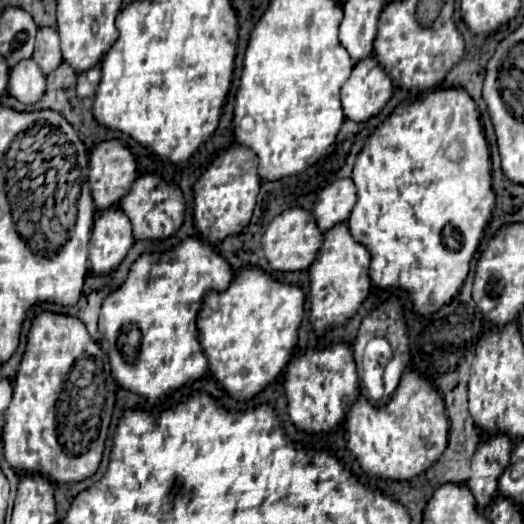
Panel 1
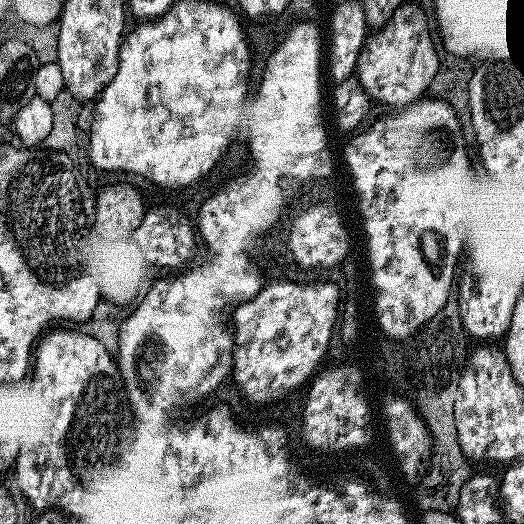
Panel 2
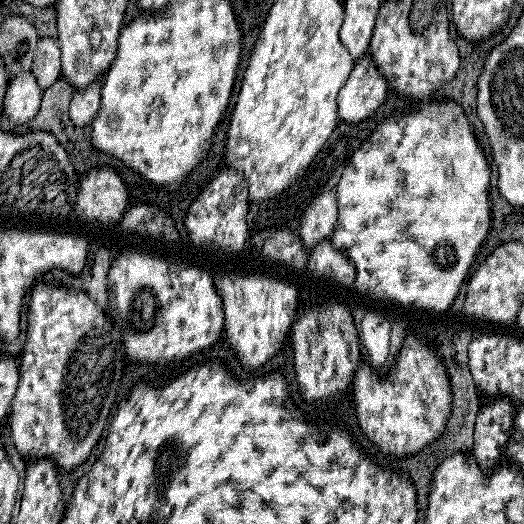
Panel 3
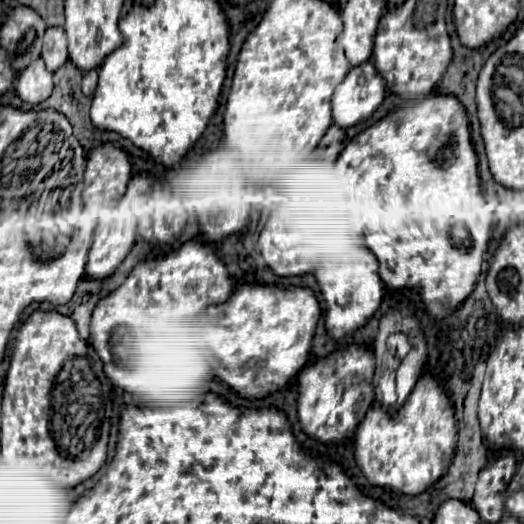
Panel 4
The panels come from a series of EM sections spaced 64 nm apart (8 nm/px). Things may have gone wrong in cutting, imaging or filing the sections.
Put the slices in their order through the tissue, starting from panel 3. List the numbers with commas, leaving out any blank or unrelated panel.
3, 1, 4, 2

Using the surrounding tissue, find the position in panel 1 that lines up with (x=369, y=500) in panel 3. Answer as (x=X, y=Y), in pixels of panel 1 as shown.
(x=352, y=512)

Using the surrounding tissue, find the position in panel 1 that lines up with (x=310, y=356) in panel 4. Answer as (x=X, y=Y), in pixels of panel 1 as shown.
(x=293, y=357)

